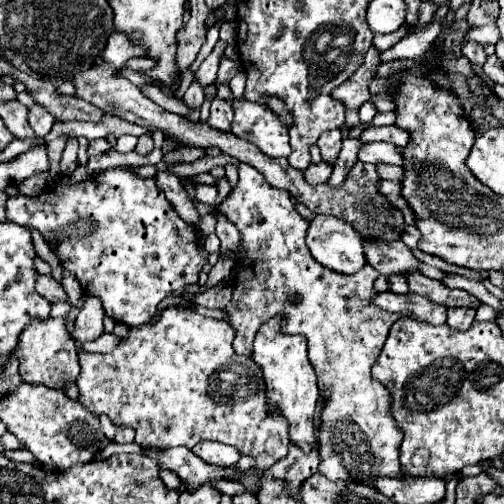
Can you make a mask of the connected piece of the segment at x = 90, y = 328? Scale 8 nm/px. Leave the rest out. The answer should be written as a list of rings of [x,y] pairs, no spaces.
[[[86,294],[86,304],[74,322],[74,332],[70,334],[72,340],[82,344],[82,342],[92,342],[98,336],[102,336],[104,334],[102,318],[104,318],[102,304],[98,300],[94,300],[94,296]]]

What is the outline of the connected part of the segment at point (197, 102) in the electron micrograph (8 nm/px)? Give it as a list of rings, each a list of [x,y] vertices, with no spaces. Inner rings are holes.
[[[194,80],[192,86],[190,86],[190,88],[186,90],[186,94],[184,94],[184,102],[186,102],[192,110],[196,110],[196,108],[202,106],[202,100],[204,100],[204,86],[202,86],[198,80]]]

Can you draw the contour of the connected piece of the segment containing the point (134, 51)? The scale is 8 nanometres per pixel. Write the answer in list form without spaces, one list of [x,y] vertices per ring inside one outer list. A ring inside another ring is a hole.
[[[115,31],[108,37],[106,48],[102,52],[102,58],[121,69],[126,62],[135,57],[144,57],[146,46],[133,46],[122,32]]]

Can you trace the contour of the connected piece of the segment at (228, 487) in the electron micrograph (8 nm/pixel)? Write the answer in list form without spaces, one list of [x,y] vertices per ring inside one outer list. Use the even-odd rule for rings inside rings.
[[[222,482],[222,484],[212,484],[212,486],[216,486],[216,490],[220,490],[222,494],[228,494],[228,496],[250,492],[250,490],[248,490],[244,484],[240,484],[240,482]]]

